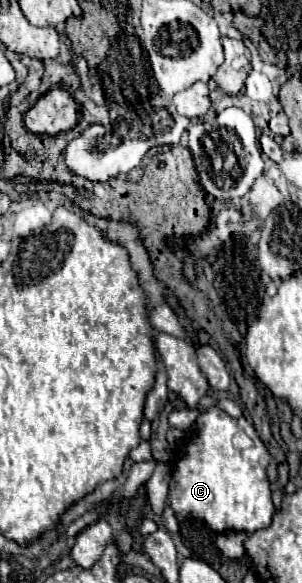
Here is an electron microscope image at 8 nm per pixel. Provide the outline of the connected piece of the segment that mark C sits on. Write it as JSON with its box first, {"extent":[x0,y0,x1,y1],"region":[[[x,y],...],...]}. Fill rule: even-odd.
{"extent":[167,407,275,533],"region":[[[209,407],[197,419],[197,437],[185,445],[185,457],[175,465],[173,481],[169,487],[167,503],[179,515],[191,515],[203,519],[213,531],[245,531],[253,533],[269,527],[271,515],[275,511],[269,491],[267,465],[269,451],[261,443],[253,425],[245,419],[233,419],[219,407]],[[237,431],[243,431],[253,445],[247,449],[237,449],[233,437]]]}

